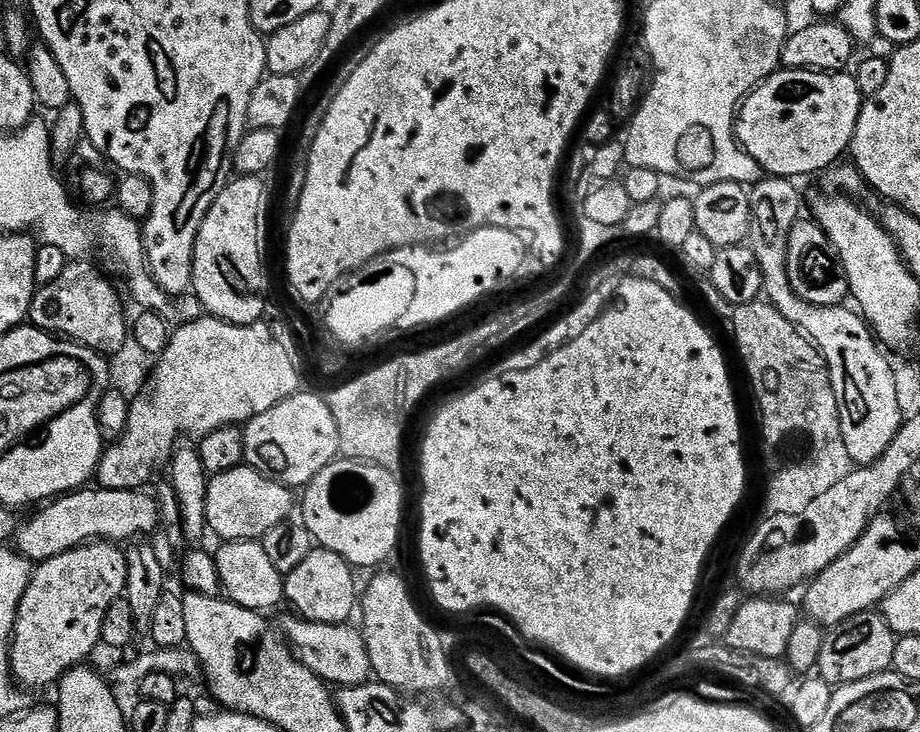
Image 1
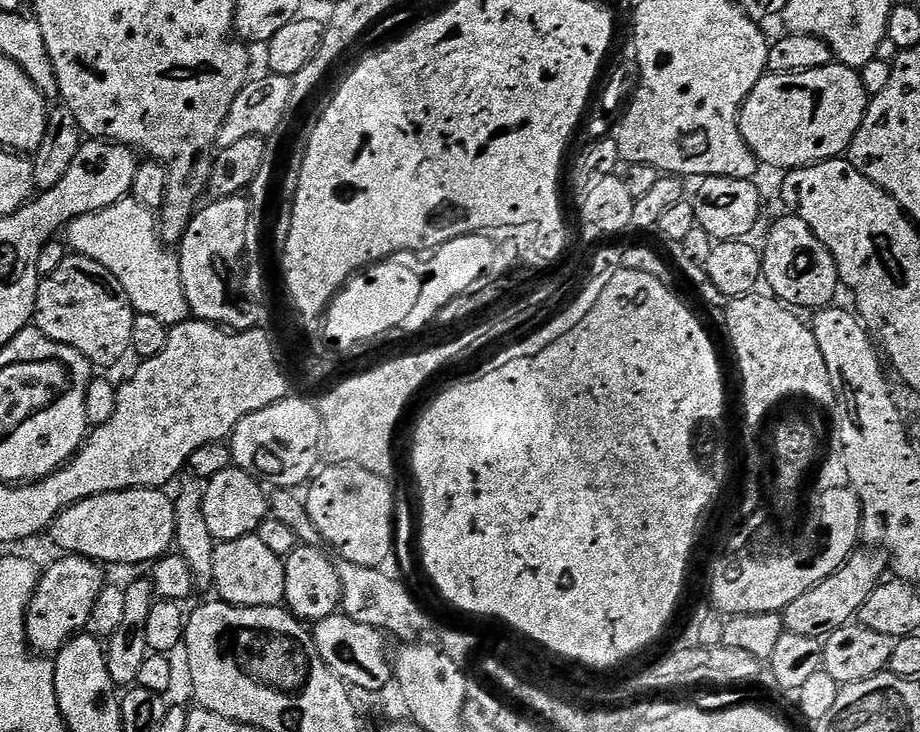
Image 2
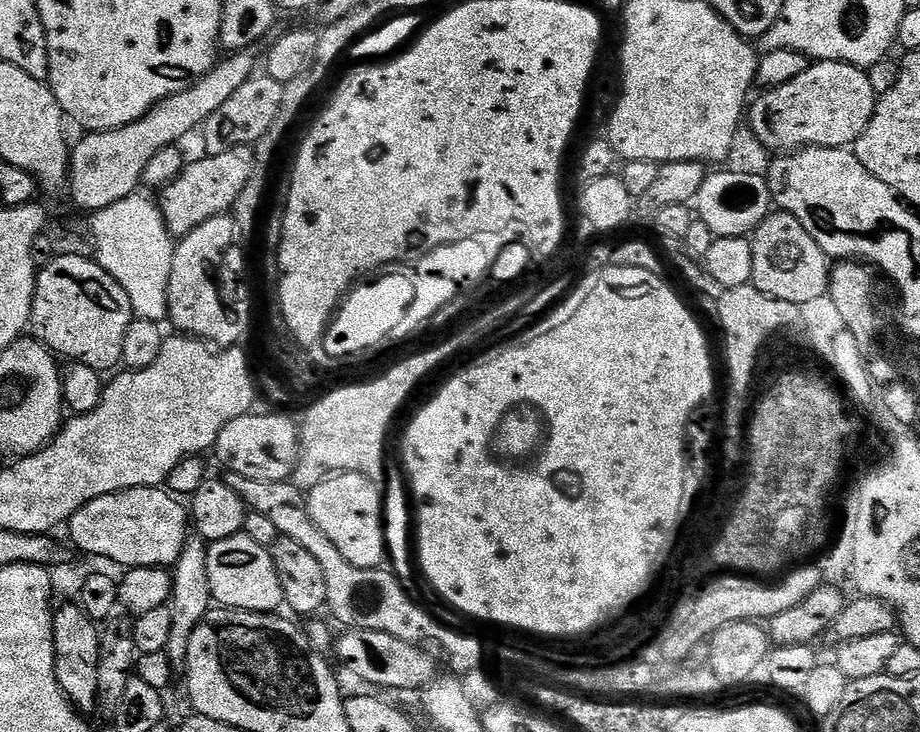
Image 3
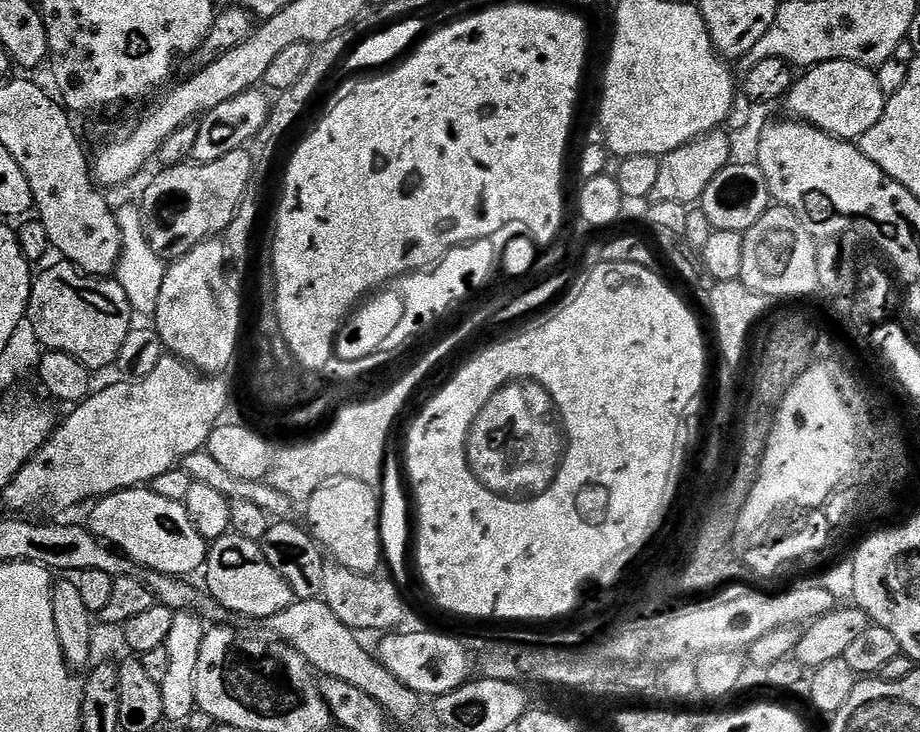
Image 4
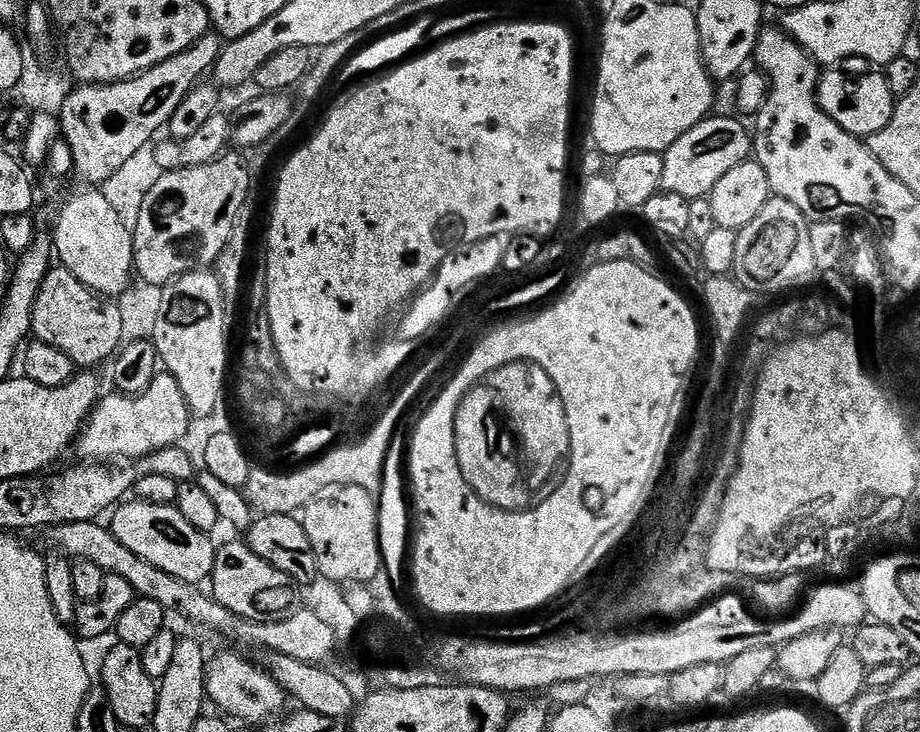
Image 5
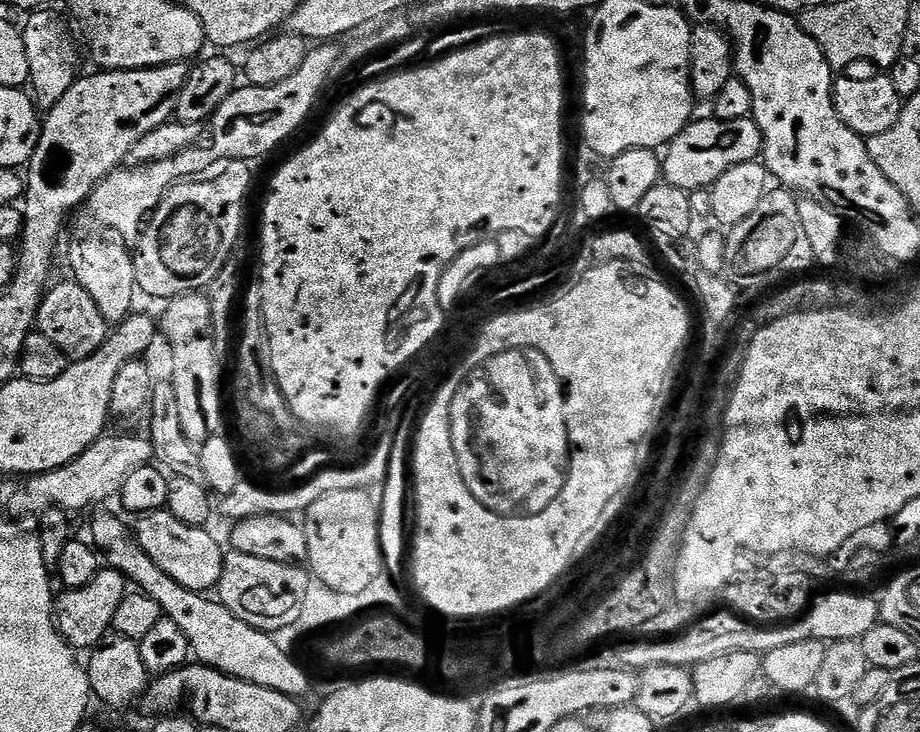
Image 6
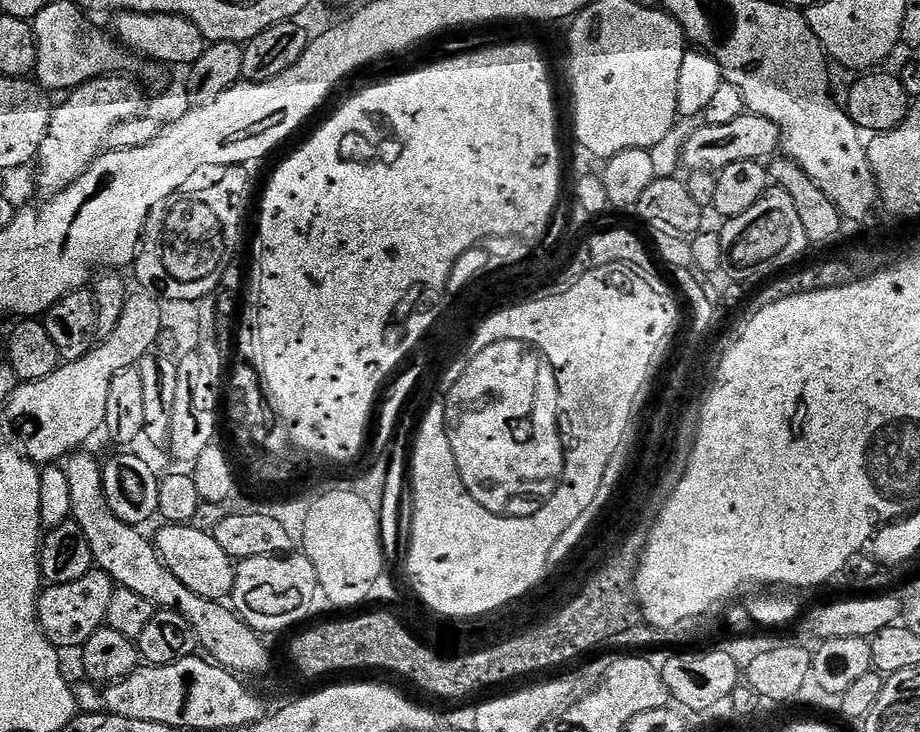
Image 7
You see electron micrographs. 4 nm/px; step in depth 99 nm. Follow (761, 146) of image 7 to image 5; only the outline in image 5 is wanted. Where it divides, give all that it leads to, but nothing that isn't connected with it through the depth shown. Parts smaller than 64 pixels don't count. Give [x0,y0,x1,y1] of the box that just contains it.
[662,115,754,200]

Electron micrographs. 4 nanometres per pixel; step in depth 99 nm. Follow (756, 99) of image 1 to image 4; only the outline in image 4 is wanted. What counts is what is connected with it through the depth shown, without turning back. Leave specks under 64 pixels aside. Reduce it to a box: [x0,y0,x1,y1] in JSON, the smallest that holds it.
[786,60,885,141]

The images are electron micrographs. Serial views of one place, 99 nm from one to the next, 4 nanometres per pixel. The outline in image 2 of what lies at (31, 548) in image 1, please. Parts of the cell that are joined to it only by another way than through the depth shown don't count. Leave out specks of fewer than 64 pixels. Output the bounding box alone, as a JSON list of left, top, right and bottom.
[50,488,176,566]

